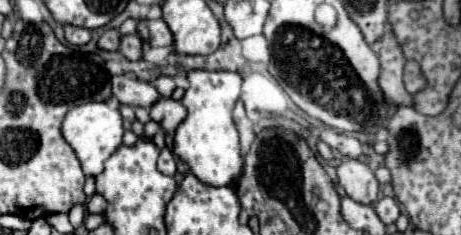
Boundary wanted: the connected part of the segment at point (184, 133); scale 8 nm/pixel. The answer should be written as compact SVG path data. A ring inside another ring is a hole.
M188 72L190 86L182 98L186 118L174 132L172 152L190 166L190 172L208 186L234 184L244 170L244 158L240 152L238 130L232 120L232 108L240 96L242 76L238 72ZM236 178L236 180L234 180Z

